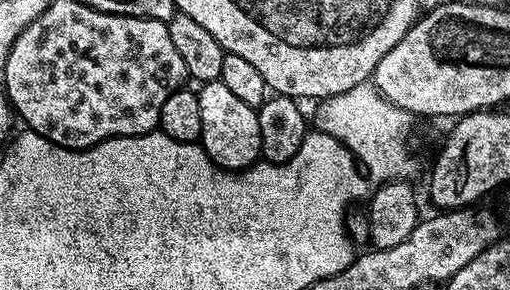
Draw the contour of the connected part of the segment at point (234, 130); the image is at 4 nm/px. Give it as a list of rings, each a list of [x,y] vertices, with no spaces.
[[[221,79],[205,82],[197,90],[200,99],[200,127],[202,150],[210,156],[211,161],[219,169],[237,171],[249,169],[262,157],[260,143],[260,123],[257,108],[244,103],[237,95],[232,95],[228,87],[224,87]]]

